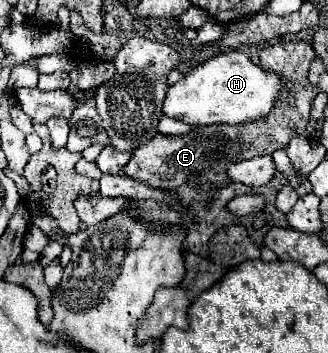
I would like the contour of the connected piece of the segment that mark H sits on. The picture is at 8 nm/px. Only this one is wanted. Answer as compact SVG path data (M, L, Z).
M239 50L225 52L205 60L185 74L183 80L169 86L163 100L163 114L169 118L179 118L191 126L243 124L265 116L277 104L281 88L281 78L255 66L247 54Z

